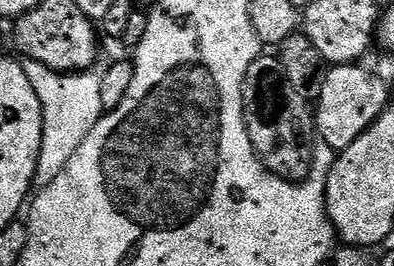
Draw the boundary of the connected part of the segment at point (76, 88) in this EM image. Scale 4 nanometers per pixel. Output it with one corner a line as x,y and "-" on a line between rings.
33,61
25,64
28,73
28,81
32,81
32,87
36,89
36,95
40,97
42,116
44,117
44,133
42,134
42,148
34,182
39,188
47,187
60,173
64,173
64,165
72,161
72,153
80,149
84,137
94,128
98,120
102,118
102,102
100,101
101,74
97,70
75,71
63,73
54,71
48,65

